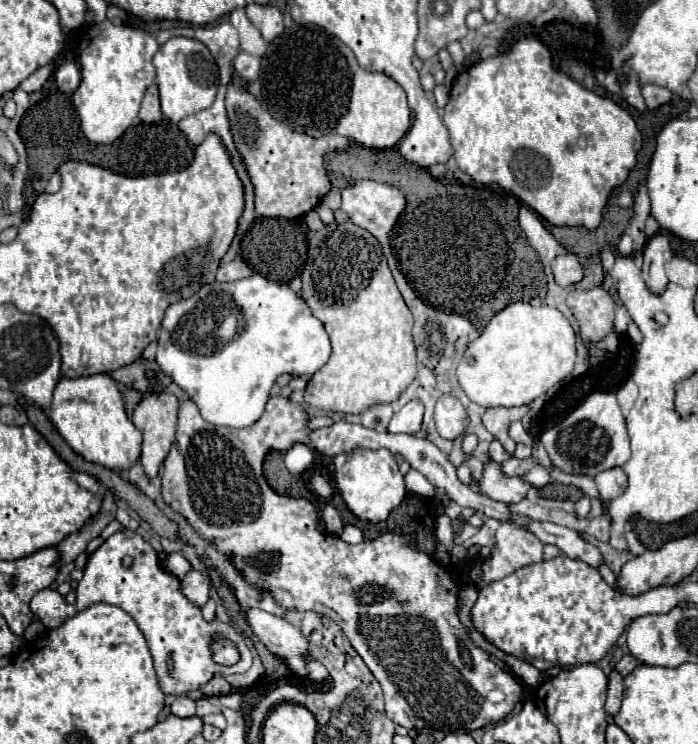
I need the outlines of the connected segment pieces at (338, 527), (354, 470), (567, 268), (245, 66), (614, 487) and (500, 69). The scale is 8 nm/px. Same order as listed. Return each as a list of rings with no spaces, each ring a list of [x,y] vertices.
[[[327,504],[327,508],[323,510],[323,520],[325,520],[325,528],[327,528],[329,534],[341,536],[341,532],[343,532],[343,522],[341,522],[341,518],[339,518],[339,512],[337,512],[331,504]]]
[[[353,448],[333,458],[335,466],[335,482],[337,488],[347,504],[347,508],[361,520],[369,522],[383,522],[405,500],[405,484],[403,474],[399,472],[395,456],[381,448],[381,450],[367,450],[367,448]]]
[[[563,254],[563,256],[557,256],[551,264],[553,268],[553,276],[555,276],[555,282],[559,286],[573,286],[577,282],[581,282],[583,278],[583,268],[577,260],[575,254]]]
[[[243,50],[233,58],[235,72],[237,72],[241,78],[245,78],[247,82],[257,80],[257,76],[259,76],[259,64],[261,64],[261,58],[259,58],[259,56],[247,54],[247,52],[243,52]]]
[[[611,468],[611,470],[597,474],[595,482],[597,482],[597,488],[599,488],[599,498],[603,502],[609,502],[609,500],[621,496],[627,488],[627,476],[621,468]]]
[[[521,38],[519,42],[515,42],[511,46],[509,52],[491,56],[487,60],[473,64],[471,68],[463,70],[453,82],[449,102],[445,106],[443,122],[449,128],[455,162],[463,172],[467,172],[479,184],[499,184],[503,190],[513,192],[517,198],[521,198],[529,208],[533,208],[541,218],[545,218],[553,226],[579,226],[579,228],[587,228],[587,230],[595,230],[597,226],[601,226],[603,210],[605,210],[605,204],[607,204],[613,188],[621,186],[627,180],[629,172],[635,168],[637,150],[641,148],[641,132],[637,130],[637,124],[631,118],[631,114],[625,108],[621,108],[619,104],[615,104],[611,98],[597,96],[595,92],[583,88],[579,82],[573,82],[567,74],[553,70],[551,60],[549,60],[549,50],[537,38]]]

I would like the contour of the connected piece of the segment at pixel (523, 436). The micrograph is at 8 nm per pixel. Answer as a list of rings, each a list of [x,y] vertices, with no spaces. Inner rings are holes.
[[[517,420],[517,422],[513,422],[513,424],[511,424],[511,428],[509,428],[509,436],[511,436],[515,442],[531,444],[531,442],[529,442],[529,438],[527,438],[527,432],[523,430],[523,424],[521,424],[521,420]]]

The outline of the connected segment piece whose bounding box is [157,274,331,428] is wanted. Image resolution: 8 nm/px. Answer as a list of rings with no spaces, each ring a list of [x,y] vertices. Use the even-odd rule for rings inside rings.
[[[253,274],[249,278],[237,280],[237,282],[225,282],[225,284],[209,284],[205,290],[225,290],[225,294],[231,298],[235,310],[243,316],[243,328],[233,336],[233,340],[225,342],[223,346],[217,346],[213,356],[195,356],[195,294],[187,300],[175,302],[167,308],[159,340],[157,340],[157,364],[161,370],[171,376],[171,380],[189,394],[189,398],[197,404],[201,416],[215,424],[215,426],[229,426],[229,428],[247,428],[253,426],[261,414],[265,412],[265,404],[271,392],[271,386],[275,384],[277,376],[287,374],[313,374],[317,372],[331,354],[329,336],[323,328],[323,324],[311,314],[309,306],[303,298],[299,298],[289,286],[279,286],[263,278],[261,274]]]

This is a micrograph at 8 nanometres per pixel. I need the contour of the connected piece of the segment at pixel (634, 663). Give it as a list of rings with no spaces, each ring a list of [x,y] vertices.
[[[625,654],[625,656],[617,662],[615,670],[617,670],[621,676],[627,676],[627,674],[629,674],[629,672],[633,672],[637,666],[639,666],[639,660],[637,660],[637,658],[633,658],[631,654]]]

